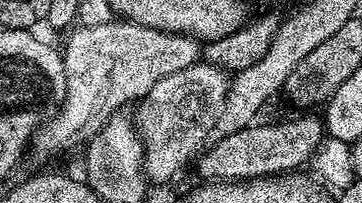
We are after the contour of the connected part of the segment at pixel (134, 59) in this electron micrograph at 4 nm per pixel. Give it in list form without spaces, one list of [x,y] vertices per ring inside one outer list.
[[[125,21],[78,25],[66,37],[66,51],[64,47],[61,52],[66,74],[66,96],[62,106],[38,128],[31,140],[29,154],[34,154],[38,159],[48,159],[60,151],[68,150],[69,147],[81,148],[113,115],[119,114],[125,108],[122,107],[125,103],[133,104],[141,100],[142,96],[148,93],[148,89],[156,85],[156,81],[172,77],[172,73],[180,73],[180,69],[188,69],[200,59],[199,40],[193,39],[191,35],[148,29],[148,25]]]

